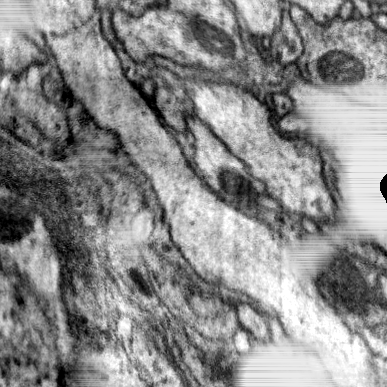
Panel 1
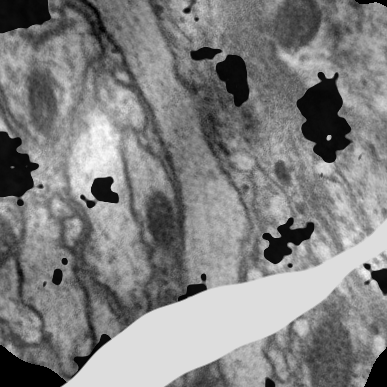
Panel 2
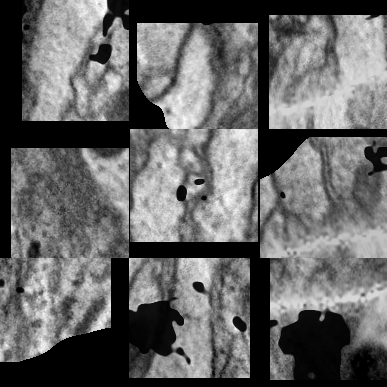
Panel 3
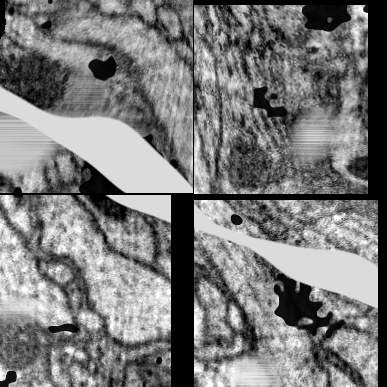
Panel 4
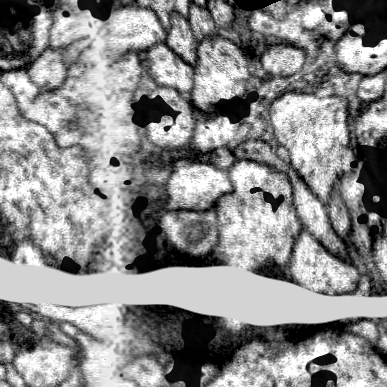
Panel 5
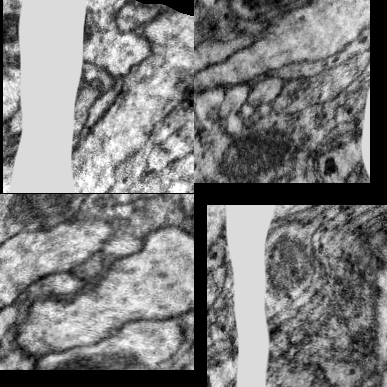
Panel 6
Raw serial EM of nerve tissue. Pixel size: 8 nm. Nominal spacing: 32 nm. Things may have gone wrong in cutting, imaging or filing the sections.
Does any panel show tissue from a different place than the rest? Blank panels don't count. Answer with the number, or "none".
5

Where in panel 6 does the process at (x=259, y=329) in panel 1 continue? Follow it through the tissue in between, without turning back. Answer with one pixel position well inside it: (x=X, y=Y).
(x=266, y=91)

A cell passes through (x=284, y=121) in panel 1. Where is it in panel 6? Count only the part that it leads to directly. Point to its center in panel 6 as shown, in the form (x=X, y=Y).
(x=61, y=284)

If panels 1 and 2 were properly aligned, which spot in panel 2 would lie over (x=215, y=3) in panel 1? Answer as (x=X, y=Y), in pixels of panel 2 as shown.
(x=7, y=83)

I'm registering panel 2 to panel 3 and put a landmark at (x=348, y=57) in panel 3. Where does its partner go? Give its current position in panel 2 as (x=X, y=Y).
(x=122, y=29)

